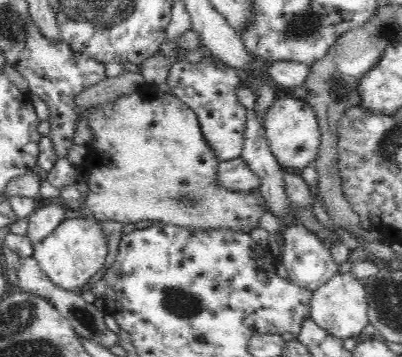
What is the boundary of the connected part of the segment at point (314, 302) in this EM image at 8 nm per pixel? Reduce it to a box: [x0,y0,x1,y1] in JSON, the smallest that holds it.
[310,267,369,340]

